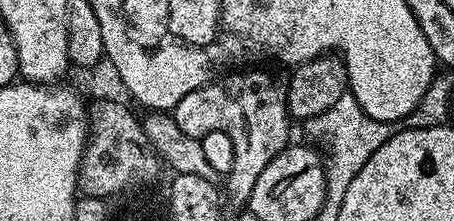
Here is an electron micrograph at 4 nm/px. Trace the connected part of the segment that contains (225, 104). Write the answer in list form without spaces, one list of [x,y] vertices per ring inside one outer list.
[[[250,68],[245,72],[230,72],[217,80],[211,80],[208,85],[202,86],[196,92],[188,92],[188,96],[184,96],[184,100],[180,100],[180,104],[176,104],[176,108],[172,112],[172,117],[175,124],[180,128],[180,132],[188,132],[195,136],[201,136],[208,132],[228,132],[228,136],[232,136],[232,144],[236,144],[236,164],[232,164],[232,172],[228,176],[228,182],[230,182],[230,198],[232,201],[242,202],[242,204],[249,203],[250,197],[252,196],[252,188],[256,188],[256,180],[260,180],[260,172],[264,172],[264,168],[268,168],[268,164],[272,164],[274,157],[276,157],[281,150],[285,150],[291,141],[290,125],[292,125],[292,119],[286,107],[286,92],[283,83],[278,83],[272,75],[265,74],[262,70],[265,69]]]

